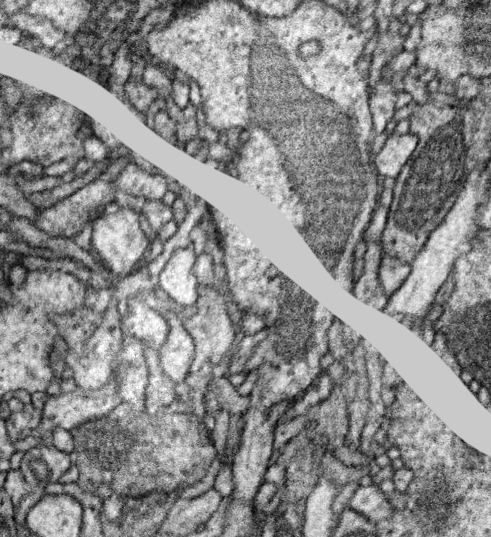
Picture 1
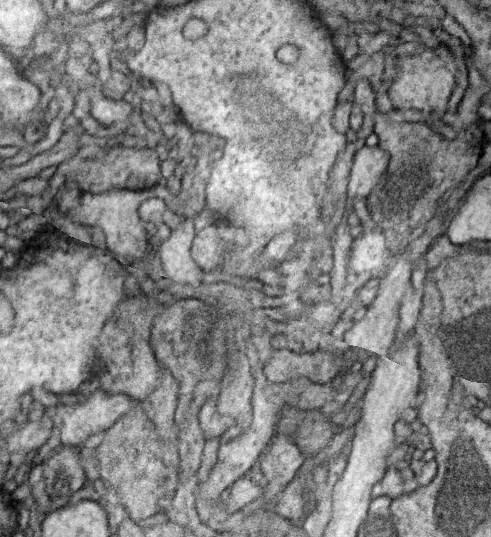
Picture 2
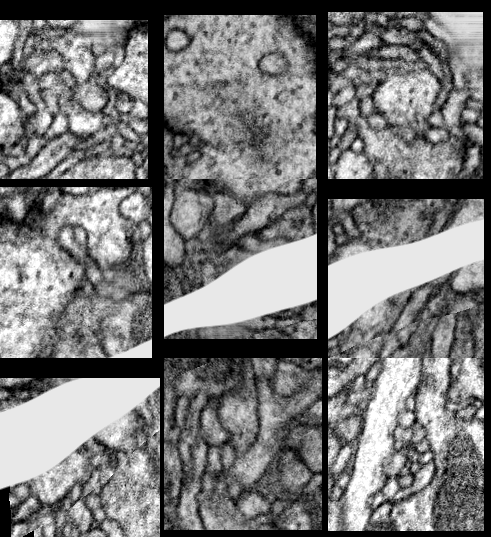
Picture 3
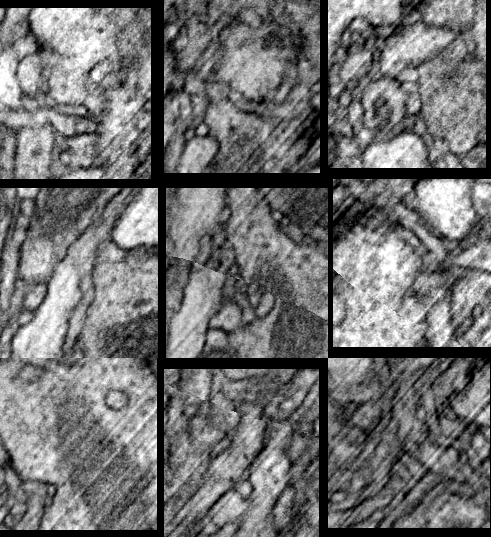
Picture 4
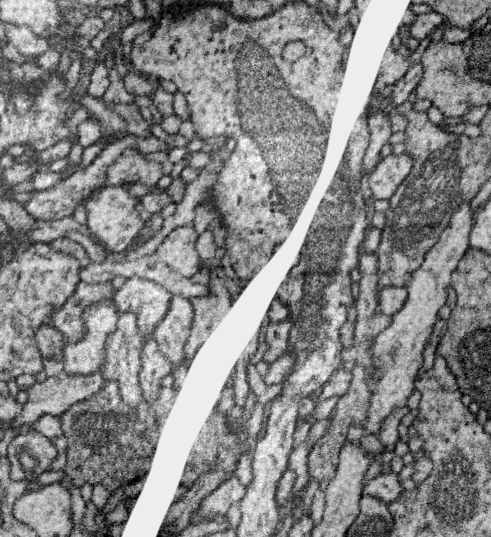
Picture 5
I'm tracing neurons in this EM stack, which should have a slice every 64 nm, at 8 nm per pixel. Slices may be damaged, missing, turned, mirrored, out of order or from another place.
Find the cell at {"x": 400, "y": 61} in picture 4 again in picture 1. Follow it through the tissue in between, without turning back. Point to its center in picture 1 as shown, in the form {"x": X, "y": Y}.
{"x": 68, "y": 409}

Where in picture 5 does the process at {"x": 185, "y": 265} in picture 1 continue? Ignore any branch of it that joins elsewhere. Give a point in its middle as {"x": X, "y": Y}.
{"x": 178, "y": 251}

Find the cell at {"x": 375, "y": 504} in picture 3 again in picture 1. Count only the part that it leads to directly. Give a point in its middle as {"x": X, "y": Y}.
{"x": 370, "y": 502}

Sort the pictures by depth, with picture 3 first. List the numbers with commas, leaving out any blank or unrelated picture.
3, 2, 4, 5, 1

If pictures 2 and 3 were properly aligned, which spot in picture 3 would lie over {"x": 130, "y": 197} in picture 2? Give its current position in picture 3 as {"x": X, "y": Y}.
{"x": 110, "y": 194}

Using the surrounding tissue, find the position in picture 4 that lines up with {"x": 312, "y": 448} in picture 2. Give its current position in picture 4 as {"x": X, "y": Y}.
{"x": 302, "y": 461}

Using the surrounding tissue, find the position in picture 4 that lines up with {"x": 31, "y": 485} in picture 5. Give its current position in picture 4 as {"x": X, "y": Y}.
{"x": 384, "y": 131}

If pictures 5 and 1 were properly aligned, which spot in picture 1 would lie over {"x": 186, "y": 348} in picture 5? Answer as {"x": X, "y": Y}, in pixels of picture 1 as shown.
{"x": 188, "y": 379}

